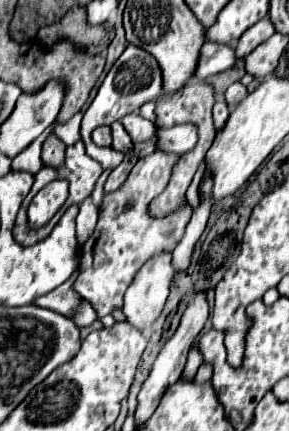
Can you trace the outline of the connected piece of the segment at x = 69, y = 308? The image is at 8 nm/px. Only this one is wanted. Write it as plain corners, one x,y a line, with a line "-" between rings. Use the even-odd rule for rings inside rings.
74,273
74,277
70,277
70,281
66,281
66,285
60,285
60,289
54,289
52,293
40,297
40,299
36,301
36,305
54,309
54,311
70,317
72,311
74,311
74,307
80,303
80,295
72,289
74,279
76,279
76,273

